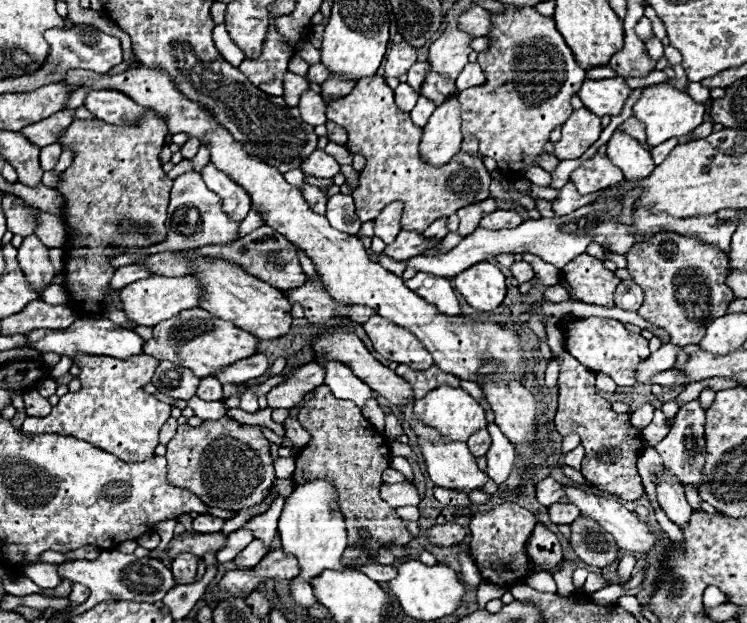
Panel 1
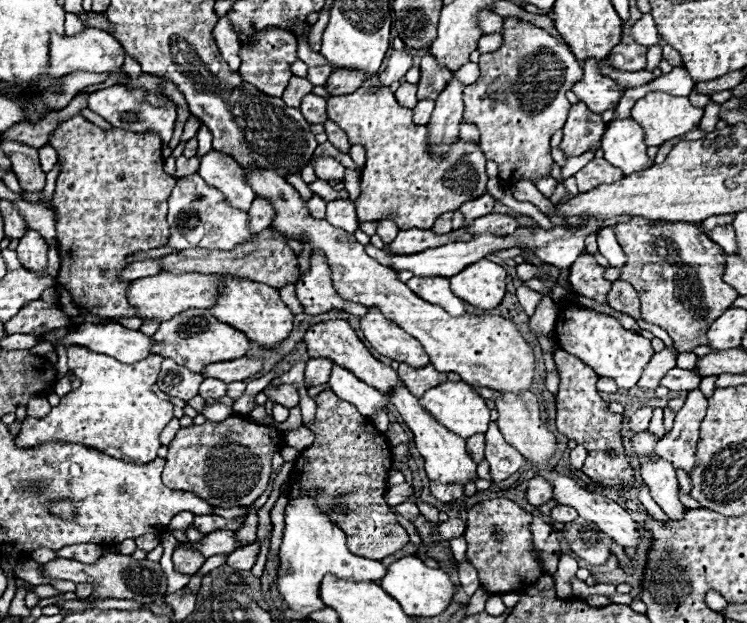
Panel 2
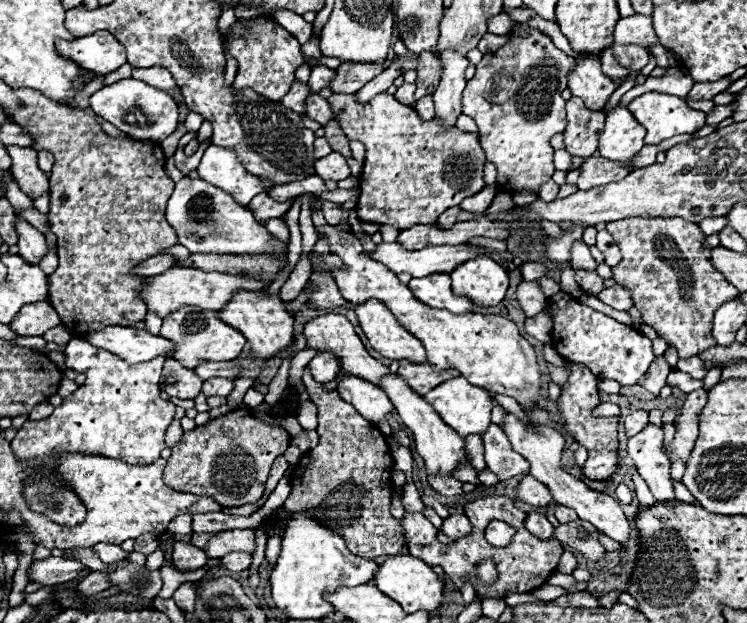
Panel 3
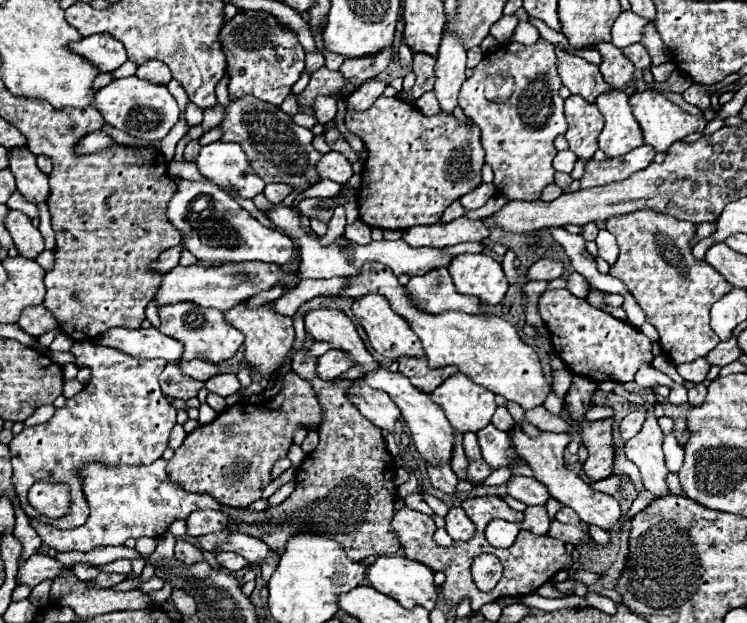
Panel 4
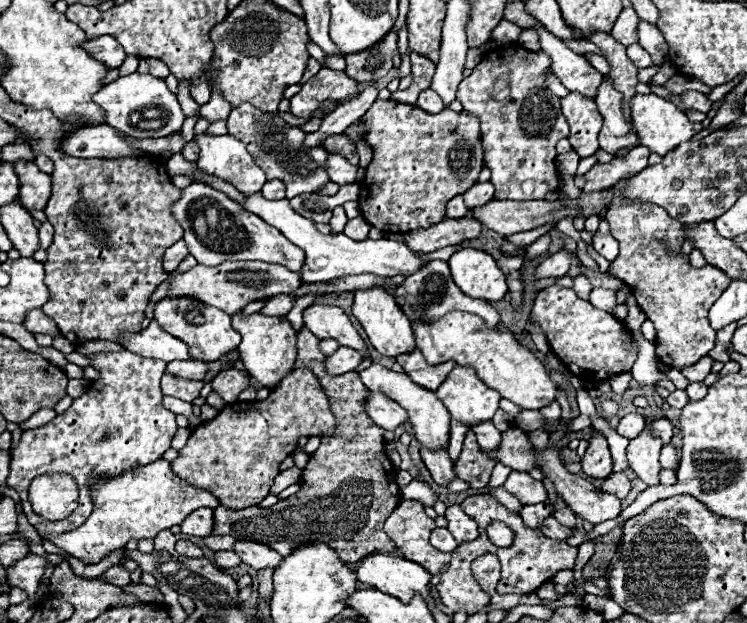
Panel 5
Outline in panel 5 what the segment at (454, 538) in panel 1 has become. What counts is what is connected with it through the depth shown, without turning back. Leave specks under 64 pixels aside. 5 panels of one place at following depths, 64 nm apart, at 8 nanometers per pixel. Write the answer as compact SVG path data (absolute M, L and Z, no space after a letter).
M460 504L448 506L444 516L448 520L448 530L458 542L468 542L478 536L478 524L460 508Z

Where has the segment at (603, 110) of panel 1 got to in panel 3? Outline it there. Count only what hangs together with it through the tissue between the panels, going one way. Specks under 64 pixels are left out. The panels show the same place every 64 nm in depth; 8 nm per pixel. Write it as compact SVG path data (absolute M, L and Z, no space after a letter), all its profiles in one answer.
M584 58L578 60L576 66L568 72L568 88L572 96L582 98L588 108L602 110L616 90L616 84L602 74L600 62Z

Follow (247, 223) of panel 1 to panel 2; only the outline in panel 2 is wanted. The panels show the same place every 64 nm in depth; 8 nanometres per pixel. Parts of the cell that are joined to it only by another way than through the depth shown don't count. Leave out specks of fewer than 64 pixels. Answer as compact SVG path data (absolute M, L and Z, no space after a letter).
M255 198L248 211L249 228L254 233L258 233L265 228L270 227L273 218L275 217L275 210L271 203L263 198Z

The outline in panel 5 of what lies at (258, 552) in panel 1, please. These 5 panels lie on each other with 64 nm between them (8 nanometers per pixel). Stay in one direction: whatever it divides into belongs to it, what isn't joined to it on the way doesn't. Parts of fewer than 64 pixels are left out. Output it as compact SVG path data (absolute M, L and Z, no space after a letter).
M218 550L216 552L216 566L218 568L234 568L238 566L242 560L234 554L234 552L226 552L226 550Z

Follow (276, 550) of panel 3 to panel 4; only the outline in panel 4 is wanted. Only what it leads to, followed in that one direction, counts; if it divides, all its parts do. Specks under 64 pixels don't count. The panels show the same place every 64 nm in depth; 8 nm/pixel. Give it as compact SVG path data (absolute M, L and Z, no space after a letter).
M278 552L272 556L272 558L268 558L268 560L264 560L264 564L260 566L260 576L262 576L262 582L264 582L264 586L268 586L268 580L270 580L270 576L272 576L272 572L276 570L276 564L278 564Z

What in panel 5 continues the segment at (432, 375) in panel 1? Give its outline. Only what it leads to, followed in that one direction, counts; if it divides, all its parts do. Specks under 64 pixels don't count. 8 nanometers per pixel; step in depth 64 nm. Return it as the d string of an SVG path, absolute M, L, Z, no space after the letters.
M414 350L410 354L396 356L396 360L404 368L404 372L416 384L422 384L428 390L440 388L440 384L446 380L446 376L452 372L452 368L456 368L456 362L454 360L448 360L444 364L436 364L436 366L430 366L430 364L426 364L426 360L424 360L424 356L422 356L420 350Z

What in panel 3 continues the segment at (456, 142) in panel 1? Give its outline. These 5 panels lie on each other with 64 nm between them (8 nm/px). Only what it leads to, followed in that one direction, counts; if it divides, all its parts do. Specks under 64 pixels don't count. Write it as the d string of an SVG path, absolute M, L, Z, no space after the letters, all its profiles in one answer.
M444 50L440 54L440 62L442 78L436 92L432 94L436 102L436 118L440 118L446 126L454 126L456 118L462 112L460 100L466 84L464 70L468 68L468 60L456 50Z

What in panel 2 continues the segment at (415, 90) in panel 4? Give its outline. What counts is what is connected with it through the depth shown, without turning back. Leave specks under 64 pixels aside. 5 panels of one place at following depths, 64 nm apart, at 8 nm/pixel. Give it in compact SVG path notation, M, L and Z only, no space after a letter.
M424 54L420 62L420 82L418 82L418 98L432 98L444 90L450 80L450 70L442 68L432 54Z

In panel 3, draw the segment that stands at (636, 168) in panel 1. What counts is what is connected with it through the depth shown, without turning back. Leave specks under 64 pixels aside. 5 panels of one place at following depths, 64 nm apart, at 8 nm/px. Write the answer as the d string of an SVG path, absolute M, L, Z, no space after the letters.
M616 104L606 114L606 126L600 134L598 150L608 160L628 164L644 146L644 134L644 128L636 124L636 118L628 112L628 108Z

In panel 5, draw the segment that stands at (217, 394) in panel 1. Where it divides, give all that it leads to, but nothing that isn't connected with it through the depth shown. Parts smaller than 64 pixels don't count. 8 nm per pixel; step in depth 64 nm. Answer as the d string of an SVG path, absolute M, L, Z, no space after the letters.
M228 368L222 370L218 376L214 376L210 384L212 390L218 392L226 404L232 404L238 400L238 394L250 386L250 376L238 368Z

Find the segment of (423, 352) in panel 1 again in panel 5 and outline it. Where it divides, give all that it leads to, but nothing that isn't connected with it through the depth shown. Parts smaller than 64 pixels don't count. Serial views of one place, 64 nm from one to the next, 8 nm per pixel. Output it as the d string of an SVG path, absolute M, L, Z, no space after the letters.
M374 286L374 288L368 288L368 290L356 290L352 314L358 318L358 322L366 330L370 344L382 356L398 356L398 354L404 354L404 352L412 352L416 348L414 332L410 328L410 320L404 316L404 312L396 304L394 296L390 292L384 292L384 288Z

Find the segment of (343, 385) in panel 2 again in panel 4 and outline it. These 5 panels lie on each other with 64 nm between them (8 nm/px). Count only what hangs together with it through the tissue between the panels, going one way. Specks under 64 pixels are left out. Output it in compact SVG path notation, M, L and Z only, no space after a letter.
M360 378L352 384L352 390L348 392L352 404L358 406L358 410L378 428L394 432L394 424L402 418L400 408L390 400L386 392L374 390L368 384L364 384Z

